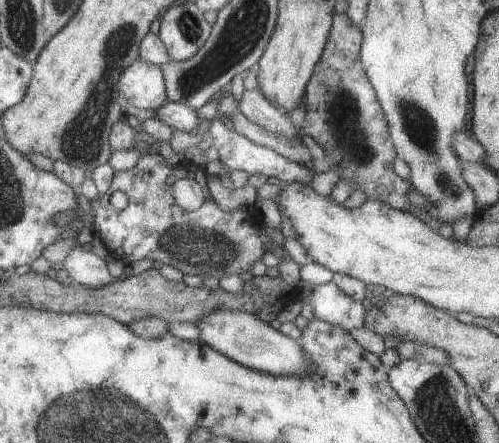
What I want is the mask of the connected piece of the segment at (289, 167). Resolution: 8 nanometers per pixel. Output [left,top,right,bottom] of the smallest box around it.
[208,118,317,184]

